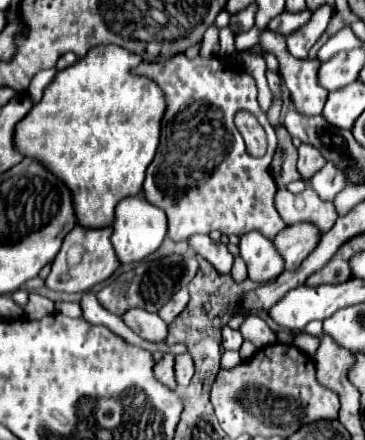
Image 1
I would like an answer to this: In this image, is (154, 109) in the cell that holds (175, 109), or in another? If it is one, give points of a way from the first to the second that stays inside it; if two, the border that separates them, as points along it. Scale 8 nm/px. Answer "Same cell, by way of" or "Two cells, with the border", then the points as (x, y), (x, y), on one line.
Two cells, with the border (135, 75), (153, 80), (164, 93), (166, 111), (161, 121), (160, 143), (157, 149)

